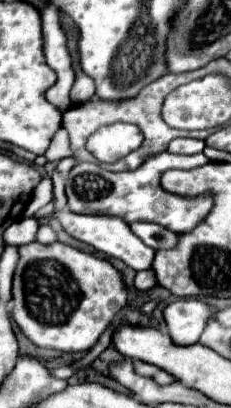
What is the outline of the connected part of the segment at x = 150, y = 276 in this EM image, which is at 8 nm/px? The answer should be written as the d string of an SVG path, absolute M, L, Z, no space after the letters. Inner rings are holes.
M153 269L139 271L139 273L137 273L137 277L135 277L135 289L137 289L137 291L149 291L149 289L153 289L155 285L157 285L157 281L155 281Z

